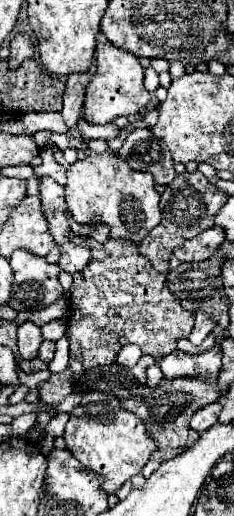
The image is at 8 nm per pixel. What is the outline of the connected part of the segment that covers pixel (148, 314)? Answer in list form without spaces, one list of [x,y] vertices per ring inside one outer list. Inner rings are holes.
[[[85,238],[85,246],[91,246],[91,262],[83,274],[73,276],[71,286],[71,314],[69,314],[69,366],[61,374],[51,374],[47,382],[41,382],[41,402],[55,404],[63,402],[67,394],[71,394],[73,382],[93,366],[105,366],[115,362],[121,346],[133,342],[139,344],[143,354],[153,358],[163,358],[177,348],[177,338],[187,338],[193,328],[193,312],[187,312],[179,306],[179,300],[171,296],[165,286],[165,274],[159,274],[149,266],[149,262],[137,252],[137,246],[131,240],[107,240],[97,242]]]

